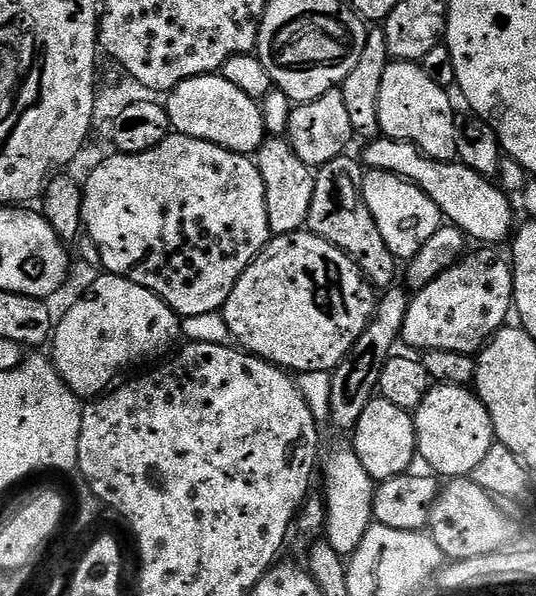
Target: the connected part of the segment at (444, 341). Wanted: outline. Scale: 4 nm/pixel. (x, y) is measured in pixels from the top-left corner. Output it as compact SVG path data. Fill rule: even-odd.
M477 249L472 253L466 254L464 257L457 260L454 267L448 267L439 277L435 277L435 281L431 281L426 287L420 288L410 298L409 308L407 309L407 317L403 317L403 329L401 330L400 342L406 343L409 347L414 347L417 353L424 353L427 351L446 351L447 353L467 353L468 355L476 356L480 352L481 348L501 330L502 327L506 326L508 317L510 318L511 312L514 310L513 305L513 269L508 258L505 259L501 255L496 255L496 250L493 249Z

